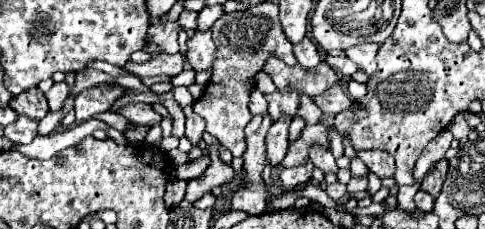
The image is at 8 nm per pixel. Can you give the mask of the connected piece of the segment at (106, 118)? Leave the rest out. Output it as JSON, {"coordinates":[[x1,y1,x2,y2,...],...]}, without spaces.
{"coordinates":[[109,111,100,113,94,116,99,120,103,120,105,123,109,124,110,127,117,129,120,132,128,128,133,128,135,126,134,123,127,121,122,115,118,113,111,113]]}

